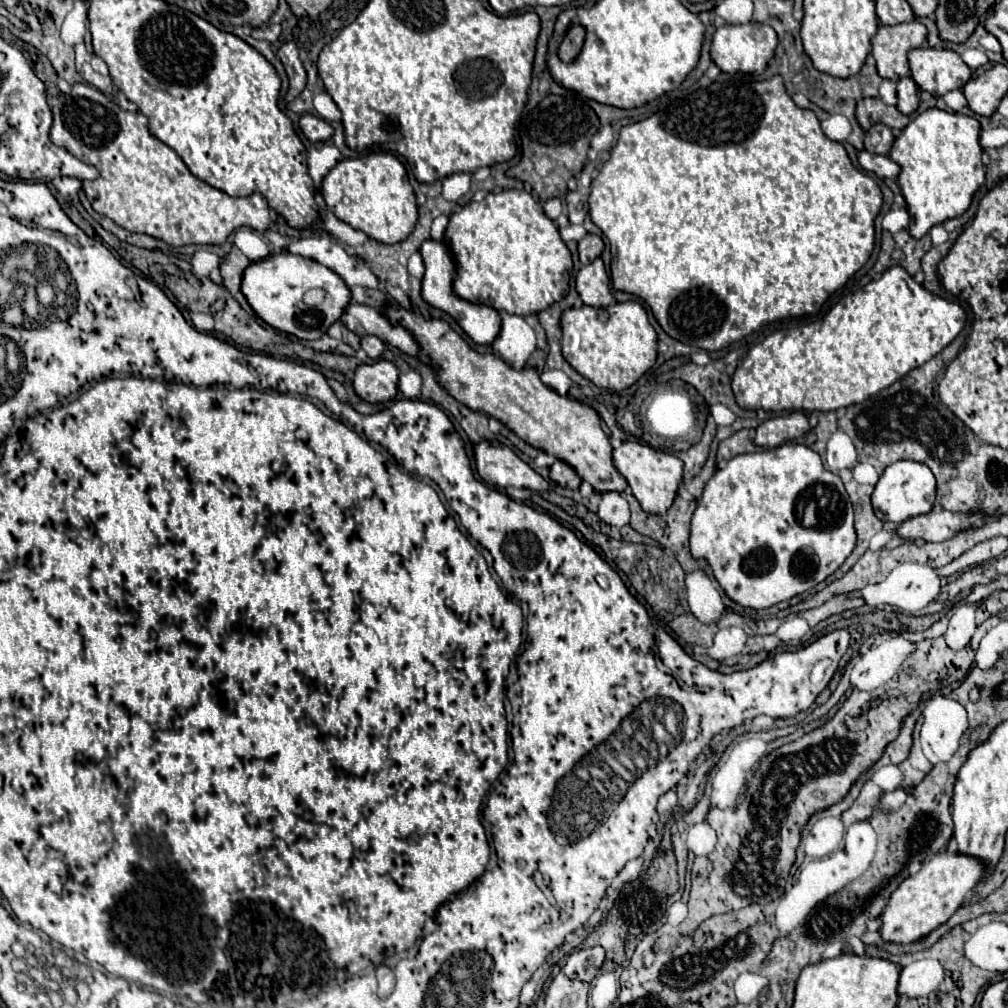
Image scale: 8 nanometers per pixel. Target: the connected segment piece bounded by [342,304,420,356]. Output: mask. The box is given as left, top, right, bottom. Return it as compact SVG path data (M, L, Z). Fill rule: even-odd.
M352 304L342 316L342 324L358 336L378 336L382 342L396 346L408 356L420 356L420 346L416 338L400 324L392 324L388 316L372 306Z

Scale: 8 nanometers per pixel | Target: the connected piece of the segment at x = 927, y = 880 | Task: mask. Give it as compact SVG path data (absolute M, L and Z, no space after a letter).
M948 848L928 858L920 872L914 876L908 876L892 894L888 906L882 912L882 938L890 942L914 942L926 934L930 934L934 928L944 924L968 898L968 894L976 888L976 884L982 880L986 872L984 862L980 858L972 858L970 854L950 852Z

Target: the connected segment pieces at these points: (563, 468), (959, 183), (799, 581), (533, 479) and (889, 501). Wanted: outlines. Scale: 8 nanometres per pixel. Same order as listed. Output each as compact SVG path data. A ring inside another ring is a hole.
M556 460L552 464L550 480L564 486L564 488L572 488L572 490L576 490L580 486L580 482L582 482L582 478L576 474L576 470L570 464L562 462L562 460Z
M940 108L924 110L900 132L888 156L902 168L898 182L908 202L912 238L922 238L932 226L956 218L970 208L974 192L986 180L978 140L980 122L976 118Z
M782 444L734 456L708 480L702 498L696 502L690 532L692 556L710 562L714 578L726 596L756 610L770 608L814 588L850 556L854 546L854 514L844 484L840 476L826 470L822 458L804 444ZM808 488L816 488L816 498L806 494Z
M484 440L474 446L474 458L480 478L498 488L530 488L536 492L546 492L550 488L548 480L506 446Z
M898 460L894 464L890 464L872 494L872 506L874 512L880 520L884 522L904 522L908 518L914 518L918 514L926 514L932 510L936 500L936 480L932 470L922 464L922 462L914 462L914 460Z

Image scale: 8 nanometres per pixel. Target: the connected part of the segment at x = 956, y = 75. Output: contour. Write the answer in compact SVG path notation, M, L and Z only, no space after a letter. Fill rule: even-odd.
M914 48L908 52L908 60L914 82L932 96L962 88L972 76L972 70L954 50Z

